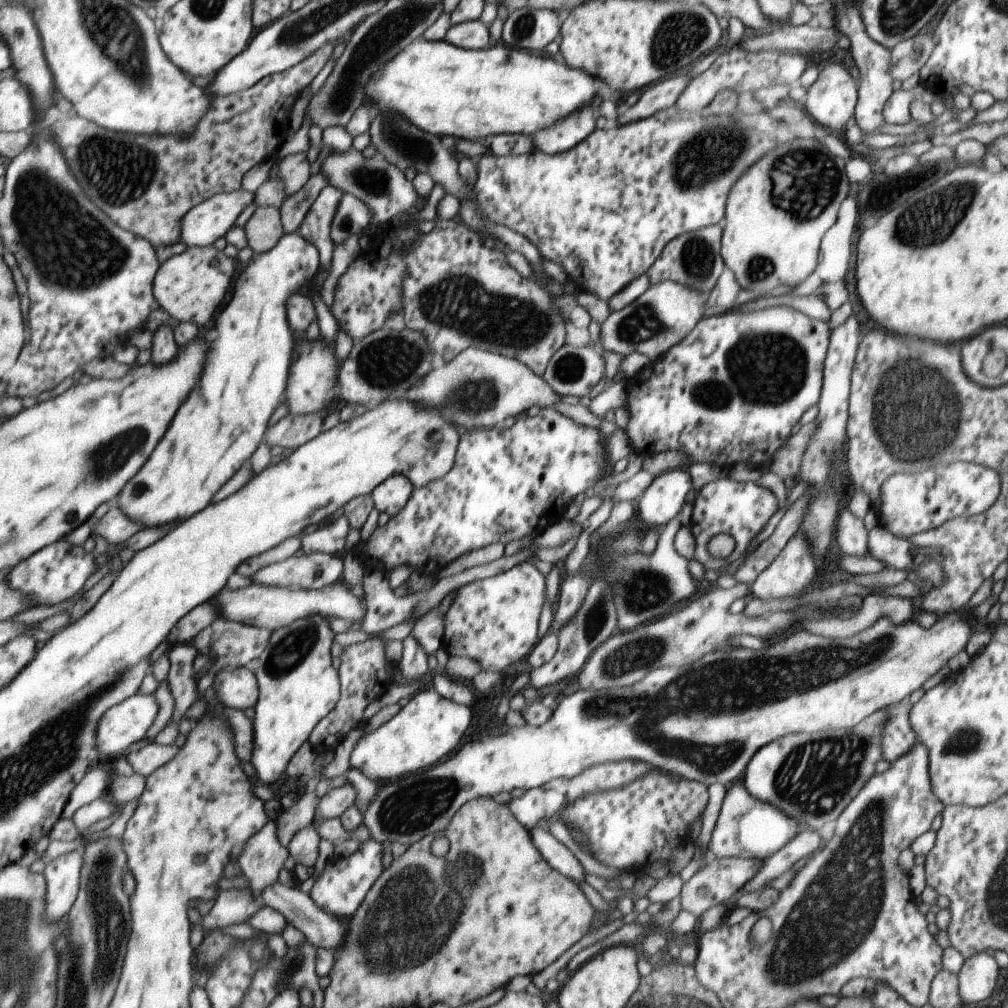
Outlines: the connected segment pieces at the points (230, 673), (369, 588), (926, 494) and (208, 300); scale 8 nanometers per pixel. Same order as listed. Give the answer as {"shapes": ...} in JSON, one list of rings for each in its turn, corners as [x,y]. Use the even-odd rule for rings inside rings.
{"shapes":[[[[248,668],[221,669],[217,675],[211,675],[211,681],[212,687],[219,689],[220,700],[228,707],[246,710],[256,708],[260,702],[259,676]]],[[[526,550],[519,551],[511,556],[503,555],[500,559],[491,563],[478,565],[464,570],[459,574],[435,580],[435,584],[430,590],[422,589],[419,592],[400,597],[397,597],[395,591],[390,588],[390,579],[388,574],[366,567],[362,588],[366,614],[361,620],[361,623],[359,623],[360,629],[362,632],[366,632],[366,634],[374,634],[382,632],[382,630],[394,628],[394,626],[398,626],[398,624],[404,624],[406,620],[416,620],[416,622],[418,622],[424,614],[428,614],[430,610],[434,610],[436,606],[439,606],[440,602],[442,602],[445,596],[452,590],[458,589],[460,586],[464,586],[464,584],[472,582],[472,580],[496,576],[501,572],[506,572],[517,564],[526,563],[526,560],[530,557],[532,557],[532,554],[530,554],[530,552],[526,552]]],[[[966,461],[937,463],[920,472],[898,472],[887,479],[877,518],[895,538],[909,541],[920,532],[940,528],[950,519],[983,513],[996,502],[1001,491],[1002,477],[992,468]]],[[[216,246],[189,247],[187,251],[168,259],[160,269],[155,282],[155,294],[161,308],[177,322],[208,324],[218,312],[220,304],[230,292],[236,276],[236,263],[226,252]]]]}

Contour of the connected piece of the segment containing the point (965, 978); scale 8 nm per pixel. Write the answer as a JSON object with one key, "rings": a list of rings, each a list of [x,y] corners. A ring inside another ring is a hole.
{"rings":[[[982,953],[972,958],[965,958],[962,970],[958,972],[958,992],[963,1003],[977,1003],[994,994],[1000,967],[992,953]]]}

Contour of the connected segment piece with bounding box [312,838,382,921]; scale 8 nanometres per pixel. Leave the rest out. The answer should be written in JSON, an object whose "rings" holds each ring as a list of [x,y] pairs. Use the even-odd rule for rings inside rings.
{"rings":[[[371,838],[364,842],[360,841],[359,848],[350,856],[330,859],[321,878],[312,890],[312,895],[318,902],[318,906],[322,906],[326,912],[345,921],[354,916],[362,906],[368,891],[373,887],[372,884],[375,884],[376,878],[381,875],[380,858],[382,858],[382,843]]]}

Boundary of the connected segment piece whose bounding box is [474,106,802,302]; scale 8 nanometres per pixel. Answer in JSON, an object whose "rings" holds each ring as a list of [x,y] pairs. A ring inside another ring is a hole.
{"rings":[[[671,106],[668,110],[662,110],[650,118],[638,120],[634,124],[618,126],[610,123],[603,129],[598,128],[596,132],[592,132],[588,139],[572,148],[571,151],[562,154],[550,155],[536,150],[536,152],[530,152],[524,156],[514,156],[514,154],[510,154],[510,156],[484,156],[478,162],[478,182],[474,186],[475,198],[478,198],[478,202],[482,206],[482,212],[480,212],[482,218],[488,218],[490,222],[498,222],[498,224],[525,236],[538,248],[538,252],[543,258],[560,264],[562,270],[566,272],[568,280],[574,283],[580,291],[596,294],[598,298],[608,302],[614,294],[620,292],[622,288],[626,288],[632,280],[640,278],[642,274],[647,274],[654,266],[656,259],[662,254],[664,247],[672,239],[684,233],[716,225],[726,217],[727,200],[730,198],[731,189],[754,162],[764,158],[776,146],[792,142],[796,138],[802,138],[799,130],[793,131],[782,126],[782,122],[776,120],[776,117],[773,112],[758,112],[758,116],[752,116],[752,124],[748,126],[748,122],[742,124],[733,113],[722,116],[704,116],[701,112],[682,112],[676,106]]]}

